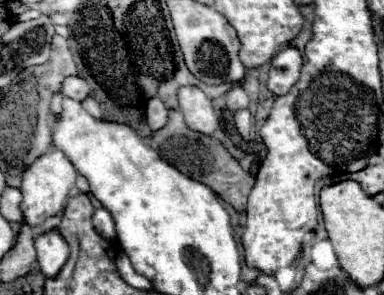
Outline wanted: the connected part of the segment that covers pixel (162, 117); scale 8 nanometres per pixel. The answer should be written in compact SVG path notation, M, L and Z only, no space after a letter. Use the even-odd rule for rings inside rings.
M158 97L148 101L146 119L148 119L148 125L150 125L152 131L158 131L160 127L166 125L166 121L168 121L168 109L166 109L166 105Z

